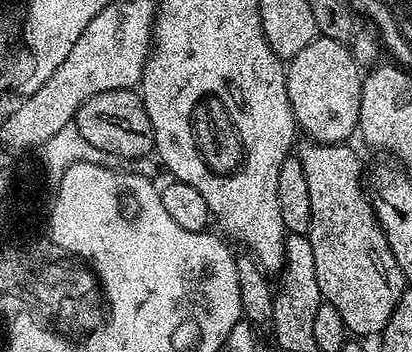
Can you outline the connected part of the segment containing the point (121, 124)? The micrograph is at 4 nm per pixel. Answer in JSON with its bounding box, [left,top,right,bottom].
[73,90,155,161]

